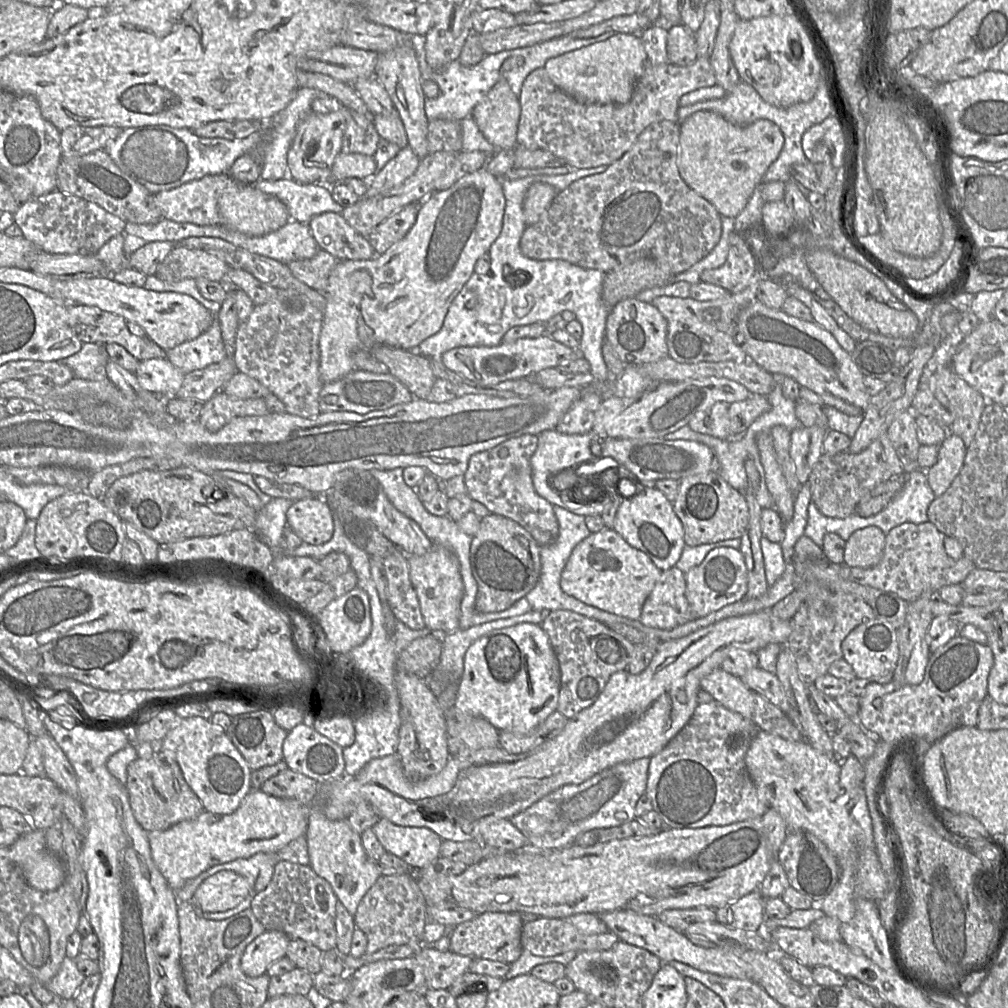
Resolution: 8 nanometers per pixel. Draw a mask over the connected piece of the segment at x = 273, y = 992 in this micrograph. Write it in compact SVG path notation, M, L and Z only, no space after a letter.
M295 968L279 976L270 978L268 997L274 998L281 995L307 996L314 986L314 975L306 970Z

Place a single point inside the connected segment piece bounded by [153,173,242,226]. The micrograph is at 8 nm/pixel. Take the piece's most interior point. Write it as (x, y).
(196, 202)

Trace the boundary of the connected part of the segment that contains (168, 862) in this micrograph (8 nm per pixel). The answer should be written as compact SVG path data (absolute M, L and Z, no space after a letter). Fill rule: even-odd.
M252 789L231 814L214 814L204 810L195 819L179 822L166 830L148 832L152 859L169 886L177 891L188 880L212 866L238 858L249 858L259 852L277 853L292 840L305 835L309 814L310 805L302 804L296 799L268 795L261 789Z

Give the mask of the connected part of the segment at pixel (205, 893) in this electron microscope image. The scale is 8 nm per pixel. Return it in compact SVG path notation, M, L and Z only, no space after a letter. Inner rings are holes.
M220 871L198 886L193 905L203 912L225 912L237 907L253 892L254 887L244 876L234 871Z

